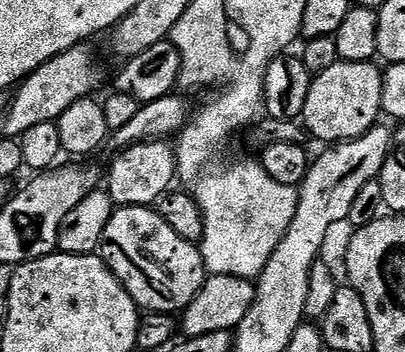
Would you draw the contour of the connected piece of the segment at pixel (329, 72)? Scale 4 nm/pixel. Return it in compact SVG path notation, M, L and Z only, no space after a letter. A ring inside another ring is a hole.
M338 61L330 65L320 75L315 76L310 85L310 93L306 97L304 114L302 116L303 126L307 134L316 139L321 139L324 145L335 145L337 143L347 143L349 139L362 137L366 132L377 126L382 115L382 81L384 72L375 62L359 63L358 61Z

